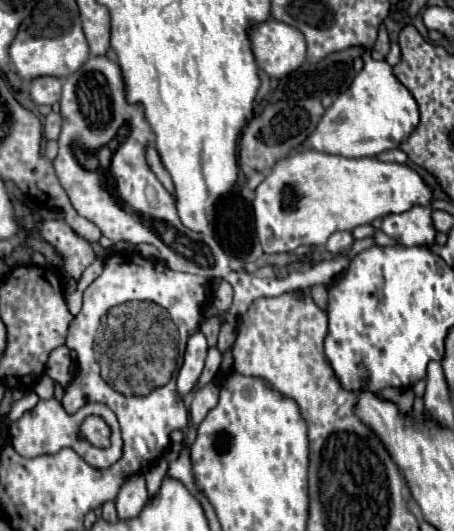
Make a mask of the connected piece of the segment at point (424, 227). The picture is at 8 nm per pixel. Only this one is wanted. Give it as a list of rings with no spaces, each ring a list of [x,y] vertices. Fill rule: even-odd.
[[[412,207],[412,211],[406,211],[404,215],[386,215],[380,229],[404,247],[432,247],[436,243],[430,207]]]

